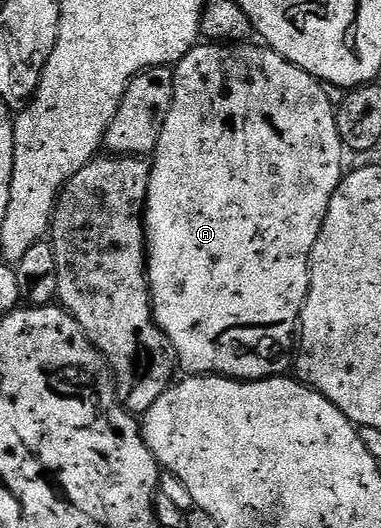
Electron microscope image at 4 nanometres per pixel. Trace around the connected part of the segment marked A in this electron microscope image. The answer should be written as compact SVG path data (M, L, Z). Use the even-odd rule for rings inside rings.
M199 43L199 44L197 44L197 45L195 45L195 46L194 46L194 48L193 48L193 49L190 49L190 50L189 50L189 51L188 51L188 55L184 55L184 56L183 56L183 57L182 57L182 60L181 60L181 61L179 61L179 62L178 62L178 64L177 64L177 66L176 66L176 68L175 68L175 69L174 69L174 70L173 70L173 73L172 73L172 92L171 92L171 94L170 94L170 105L169 105L169 106L168 106L168 107L167 107L167 108L166 108L166 112L165 112L165 114L164 114L164 116L163 116L163 119L162 119L162 129L161 129L161 131L160 131L160 132L159 132L159 133L158 133L158 142L157 142L157 143L156 143L156 147L155 147L155 148L154 148L154 151L153 151L153 154L152 154L152 160L151 160L151 161L150 161L150 162L149 162L149 166L150 166L150 178L149 178L149 179L148 179L148 187L147 187L147 188L146 188L146 204L145 204L145 206L144 206L144 232L145 232L145 235L146 235L146 279L147 279L147 281L149 281L149 283L150 283L150 308L151 308L151 309L153 309L153 311L154 311L154 322L156 322L156 323L157 323L157 325L158 325L158 328L159 328L159 329L161 329L161 331L162 331L162 333L163 333L163 334L164 334L164 335L165 335L165 336L166 336L166 340L167 340L167 342L168 342L168 345L169 345L169 348L170 348L170 349L171 349L171 350L172 350L172 353L173 353L173 356L174 356L174 353L175 353L175 355L176 355L176 356L178 356L178 361L179 361L179 363L180 363L180 364L182 364L182 365L183 365L183 367L184 367L184 368L186 368L186 370L185 370L185 372L186 372L186 373L187 373L187 374L190 374L190 375L221 375L221 376L223 376L223 377L232 377L232 378L235 378L235 379L237 379L237 380L239 380L239 381L257 381L257 380L259 380L259 379L261 379L261 378L264 378L264 377L269 377L269 376L271 376L271 374L273 374L273 373L274 373L274 372L275 372L275 369L274 369L274 364L276 364L276 363L277 363L277 361L278 361L278 356L280 356L280 355L281 355L281 353L282 353L282 352L284 352L284 351L285 351L285 349L286 349L286 348L288 348L288 347L289 347L289 345L290 345L290 348L291 348L291 345L292 345L292 342L293 342L293 341L294 341L294 340L295 340L295 337L296 337L296 326L297 326L297 325L298 325L298 324L299 324L299 321L300 321L300 314L301 314L301 311L302 311L302 302L303 302L303 301L305 301L305 300L306 300L306 287L307 287L307 285L308 285L308 279L309 279L309 278L310 278L310 271L309 271L309 266L310 266L310 249L311 249L311 247L313 247L313 246L314 246L314 240L316 240L316 239L317 239L317 237L318 237L318 226L319 226L319 224L320 224L320 222L321 222L321 220L322 220L322 216L323 216L323 214L325 214L325 213L326 213L326 207L327 207L327 205L328 205L328 203L329 203L329 202L330 202L330 199L331 199L331 197L332 197L332 195L333 195L333 194L334 194L334 191L335 191L335 189L336 189L336 187L337 187L337 186L338 186L338 184L339 184L339 183L340 183L340 182L342 182L342 178L343 178L343 176L344 176L344 148L343 148L343 143L342 143L342 141L341 141L341 139L340 139L340 138L339 138L339 137L338 137L338 135L337 135L337 131L336 131L336 121L335 121L335 119L334 119L334 117L335 117L335 110L336 110L336 109L335 109L335 106L334 106L334 105L333 105L333 104L332 104L332 103L331 103L331 106L330 106L330 101L329 101L329 99L328 99L328 98L326 98L326 93L327 93L327 90L326 90L326 89L325 89L325 88L323 88L323 86L322 86L322 85L321 85L321 84L320 84L320 82L319 82L319 81L317 81L317 79L315 79L315 78L314 78L314 77L313 77L313 76L312 76L312 75L308 75L308 74L307 74L307 73L306 73L306 72L305 72L305 71L304 71L304 70L302 70L302 69L301 69L301 68L300 68L300 67L296 67L296 66L295 66L295 65L293 65L293 64L292 64L292 63L288 63L288 62L287 62L287 61L286 61L286 60L285 60L285 59L284 59L284 58L282 58L282 56L280 56L280 54L278 54L278 53L275 53L275 52L274 52L274 50L273 50L273 49L271 49L271 48L269 48L269 47L263 47L263 46L262 46L262 45L261 45L261 44L258 44L258 45L259 45L259 46L258 46L258 45L248 45L248 44L249 44L249 43L226 43L226 44L222 44L222 43Z

